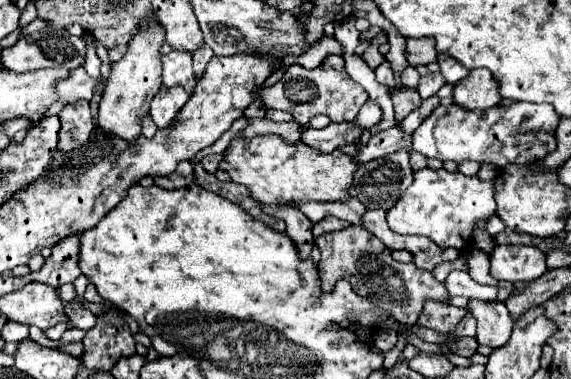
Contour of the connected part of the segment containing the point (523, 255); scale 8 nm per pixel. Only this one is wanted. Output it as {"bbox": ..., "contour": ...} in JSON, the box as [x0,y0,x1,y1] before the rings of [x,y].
{"bbox":[491,246,545,282],"contour":[[[495,246],[491,252],[491,276],[507,282],[525,282],[541,276],[545,266],[545,252],[535,246]]]}

